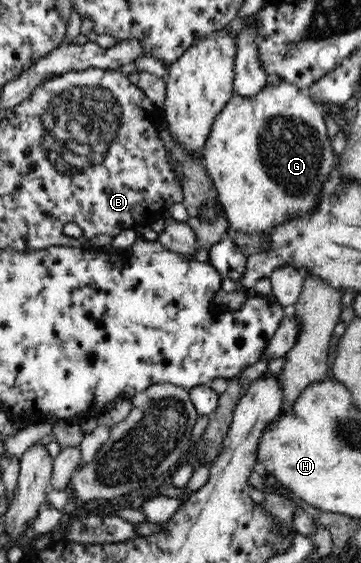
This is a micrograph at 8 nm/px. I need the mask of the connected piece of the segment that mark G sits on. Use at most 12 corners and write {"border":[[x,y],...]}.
{"border":[[298,86],[233,95],[203,149],[229,230],[268,233],[333,168]]}

